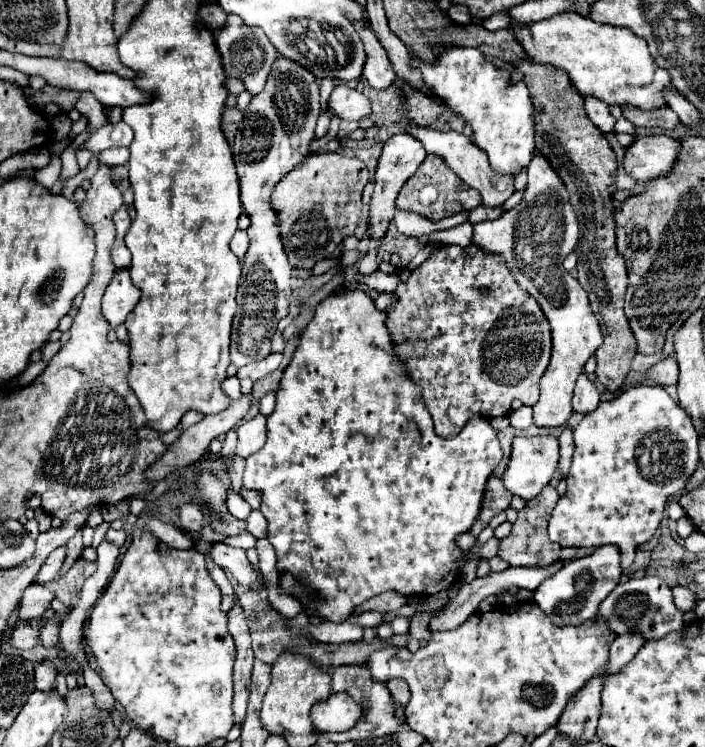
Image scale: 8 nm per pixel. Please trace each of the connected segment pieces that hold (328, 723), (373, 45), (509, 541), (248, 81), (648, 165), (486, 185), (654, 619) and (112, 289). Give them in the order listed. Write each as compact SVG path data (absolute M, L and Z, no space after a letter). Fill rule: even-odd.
M330 693L328 701L320 701L312 707L312 723L318 731L346 731L358 719L362 711L348 693Z
M356 23L356 31L358 31L358 35L360 35L362 43L364 43L366 53L368 53L362 77L376 91L388 89L394 83L396 73L392 73L392 63L388 61L386 49L380 45L378 37L370 29L364 29L360 23Z
M546 485L540 495L550 495L550 503L542 501L540 497L534 501L528 501L530 507L534 507L538 503L538 539L534 535L526 537L526 533L520 531L522 525L516 523L516 525L512 525L512 533L500 541L498 557L504 559L512 567L516 567L516 565L530 565L530 567L532 565L550 565L560 559L562 547L556 545L554 541L550 541L548 533L546 533L546 523L548 523L552 509L560 495L550 485Z
M228 15L224 29L220 29L220 33L216 33L216 45L222 55L222 63L224 63L226 73L230 77L242 79L246 89L252 95L260 93L264 89L264 83L266 83L266 77L272 69L274 59L278 57L274 45L268 41L268 37L264 37L264 31L244 25L244 21L240 21L240 17L236 17L236 15Z
M668 135L638 137L624 157L624 169L638 181L664 177L680 159L680 139Z
M412 125L406 129L408 135L416 137L424 149L432 155L442 157L442 161L470 187L478 189L482 195L482 205L484 207L500 207L512 193L514 193L514 185L512 185L512 175L500 175L494 173L488 165L488 157L482 149L478 149L468 137L464 137L462 133L456 131L434 131L428 127L420 127L420 125Z
M640 577L620 583L598 607L598 613L608 621L608 629L616 635L640 633L644 639L662 639L666 633L682 629L682 611L672 603L672 593L662 579Z
M116 269L114 279L110 281L102 301L102 313L106 321L112 327L122 325L138 299L140 299L140 289L132 285L132 279L128 277L128 269Z

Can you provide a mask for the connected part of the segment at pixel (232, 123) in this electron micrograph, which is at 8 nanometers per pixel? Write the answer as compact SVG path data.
M226 109L224 111L224 119L222 119L222 131L226 135L228 141L232 141L234 133L236 133L236 127L238 127L238 121L242 119L242 111L240 109Z

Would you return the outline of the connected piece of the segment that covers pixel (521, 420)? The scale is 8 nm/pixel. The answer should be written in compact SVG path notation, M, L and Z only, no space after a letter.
M520 407L520 409L512 411L508 417L510 417L510 425L516 429L526 429L532 425L532 409L530 407Z

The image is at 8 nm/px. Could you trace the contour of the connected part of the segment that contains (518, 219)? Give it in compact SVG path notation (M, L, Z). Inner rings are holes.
M538 151L528 163L528 183L522 201L502 213L494 221L482 221L474 225L474 243L492 253L500 253L520 289L536 297L544 317L552 331L552 357L550 365L540 379L540 399L532 407L534 423L538 427L560 427L572 415L572 391L574 383L590 355L602 343L600 323L590 309L588 295L582 285L562 267L566 255L570 255L578 243L578 221L572 213L568 189L562 185L558 173L552 169L550 161Z

